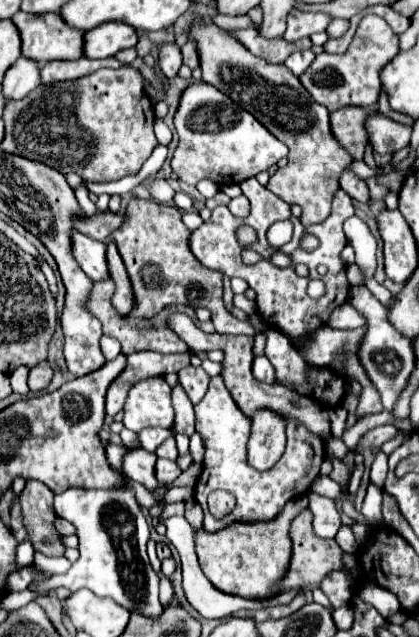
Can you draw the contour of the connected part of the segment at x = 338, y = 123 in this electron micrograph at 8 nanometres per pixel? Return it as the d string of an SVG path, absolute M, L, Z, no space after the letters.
M378 104L360 108L360 106L348 106L340 108L330 114L332 134L336 140L350 152L354 160L364 158L364 148L368 144L368 132L366 132L366 118L376 110Z

